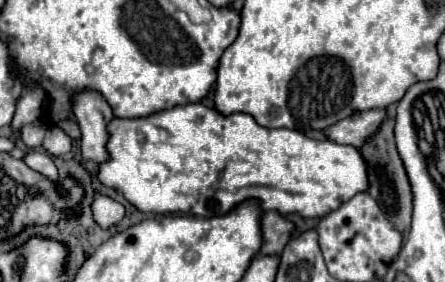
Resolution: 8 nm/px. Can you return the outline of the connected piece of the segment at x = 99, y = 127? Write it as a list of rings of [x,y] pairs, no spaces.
[[[83,91],[73,95],[73,115],[81,123],[81,133],[85,135],[81,139],[81,155],[83,161],[109,161],[109,121],[115,119],[109,103],[95,91]]]

